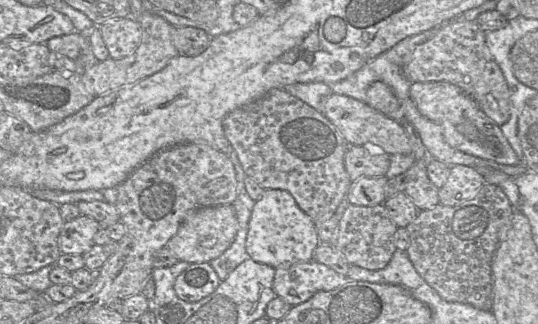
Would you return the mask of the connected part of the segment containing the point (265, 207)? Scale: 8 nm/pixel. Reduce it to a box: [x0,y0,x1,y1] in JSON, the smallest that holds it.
[246,189,320,268]

